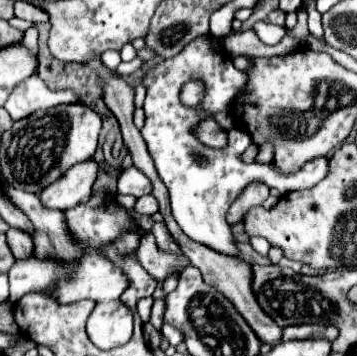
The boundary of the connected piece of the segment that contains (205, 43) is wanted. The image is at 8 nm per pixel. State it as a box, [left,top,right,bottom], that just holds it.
[141,37,329,257]

